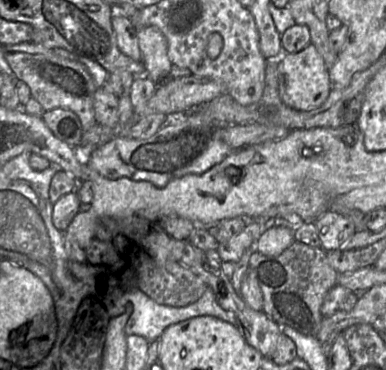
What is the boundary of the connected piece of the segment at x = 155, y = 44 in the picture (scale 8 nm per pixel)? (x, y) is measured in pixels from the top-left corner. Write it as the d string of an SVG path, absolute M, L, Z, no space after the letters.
M148 26L136 29L136 35L145 69L144 75L155 84L167 80L172 64L168 58L167 41L163 34L157 28Z

